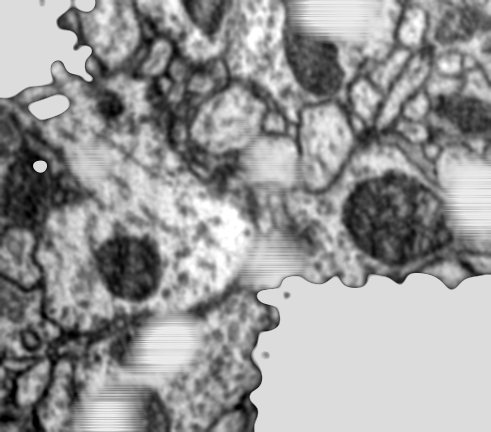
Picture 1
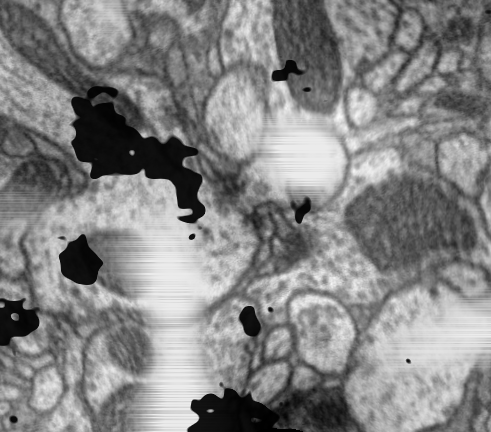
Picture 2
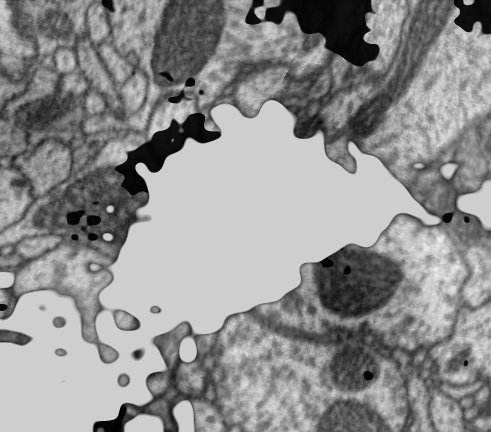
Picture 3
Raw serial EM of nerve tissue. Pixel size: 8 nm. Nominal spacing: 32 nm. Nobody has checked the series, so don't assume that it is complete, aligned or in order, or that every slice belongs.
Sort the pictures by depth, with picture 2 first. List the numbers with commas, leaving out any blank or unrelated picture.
2, 3, 1

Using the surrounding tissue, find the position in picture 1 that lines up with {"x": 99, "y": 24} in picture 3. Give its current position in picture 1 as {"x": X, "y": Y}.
{"x": 409, "y": 27}

